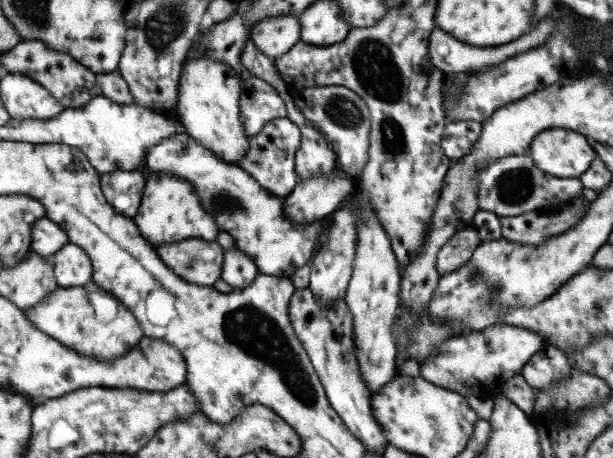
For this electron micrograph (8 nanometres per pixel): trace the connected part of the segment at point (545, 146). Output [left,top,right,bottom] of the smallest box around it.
[528,128,596,178]

